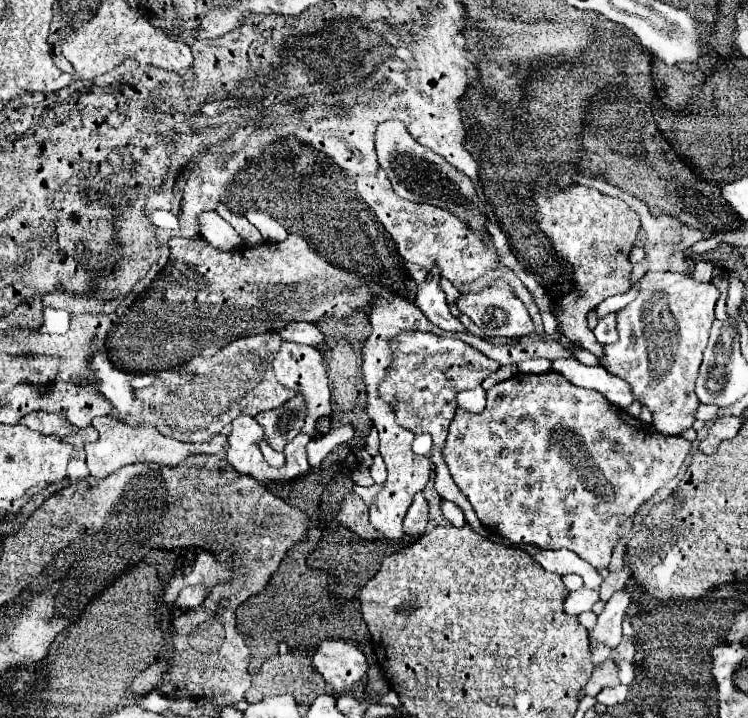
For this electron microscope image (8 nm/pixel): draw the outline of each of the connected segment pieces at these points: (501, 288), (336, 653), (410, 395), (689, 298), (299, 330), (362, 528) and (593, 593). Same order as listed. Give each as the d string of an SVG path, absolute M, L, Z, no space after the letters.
M501 278L493 280L491 286L481 292L461 294L457 298L455 306L459 308L461 314L467 314L487 336L525 336L525 334L533 332L533 328L535 328L523 302L511 292L509 284L503 282Z
M343 640L321 642L313 652L313 666L335 692L351 688L367 672L363 652Z
M405 332L399 334L397 340L393 342L395 350L395 360L387 370L385 380L379 386L379 394L393 406L397 424L415 432L415 434L431 434L433 436L433 450L431 458L435 462L435 490L443 500L455 502L463 514L467 524L479 534L479 536L489 536L485 526L479 522L477 514L473 512L471 504L467 498L461 494L457 484L453 482L449 470L445 468L445 462L441 458L441 446L445 442L445 434L449 430L449 422L453 420L455 414L455 400L457 392L477 388L481 382L499 368L499 364L479 350L471 348L469 344L453 338L439 338L429 332Z
M645 272L643 278L635 282L635 286L639 288L637 298L617 312L619 338L617 342L603 346L603 358L599 358L599 364L631 386L631 394L635 396L635 400L639 400L653 412L653 426L661 434L679 436L695 422L693 414L699 406L699 400L695 396L695 380L697 370L701 366L703 350L707 346L709 328L715 320L713 308L719 298L719 292L711 282L703 284L687 274L677 272Z
M293 322L293 324L285 326L283 330L279 330L279 334L283 340L307 344L313 348L319 348L325 340L325 334L315 324L307 324L307 322Z
M357 494L345 496L335 516L335 522L343 524L345 528L351 528L361 538L367 538L367 540L379 538L379 532L369 522L369 508L363 504L363 500Z
M581 588L575 592L569 592L563 600L563 610L565 614L577 616L581 612L589 612L591 606L599 600L599 592L597 590L589 590L589 588Z

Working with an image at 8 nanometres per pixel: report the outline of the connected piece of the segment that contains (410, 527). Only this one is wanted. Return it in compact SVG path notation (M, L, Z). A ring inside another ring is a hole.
M419 492L407 510L403 530L411 536L421 536L425 532L425 526L427 526L427 500L423 498L423 492Z

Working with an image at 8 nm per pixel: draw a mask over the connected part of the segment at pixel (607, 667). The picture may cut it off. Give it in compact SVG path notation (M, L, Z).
M605 662L603 666L595 666L591 680L585 686L587 696L597 696L607 686L617 686L617 664Z

